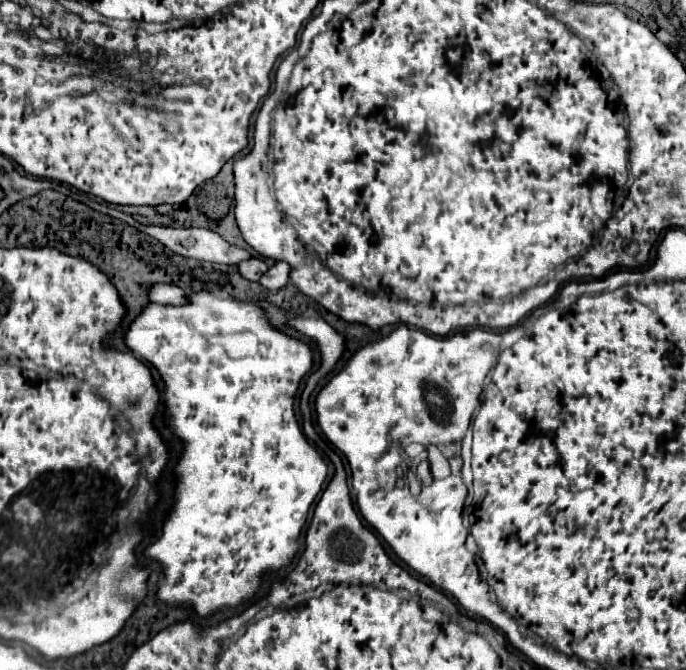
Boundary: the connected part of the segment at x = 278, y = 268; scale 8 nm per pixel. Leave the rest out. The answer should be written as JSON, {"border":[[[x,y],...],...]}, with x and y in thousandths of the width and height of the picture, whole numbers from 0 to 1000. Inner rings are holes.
{"border":[[[402,390],[379,416],[379,422],[394,431],[394,434],[405,434],[408,428],[414,428],[423,416],[423,396],[414,390]]]}

